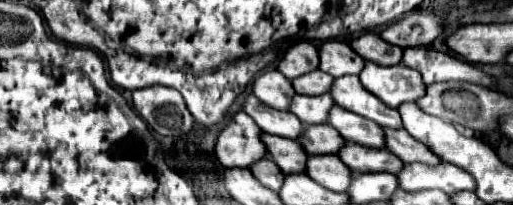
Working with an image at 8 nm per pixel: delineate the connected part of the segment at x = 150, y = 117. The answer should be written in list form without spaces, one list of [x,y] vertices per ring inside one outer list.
[[[152,85],[132,93],[138,115],[160,135],[178,137],[194,127],[194,117],[188,113],[182,95],[176,89]]]

